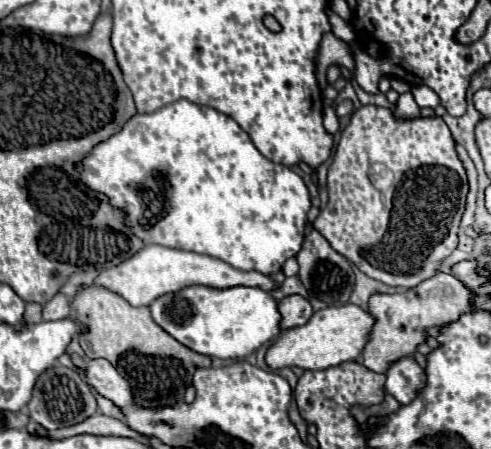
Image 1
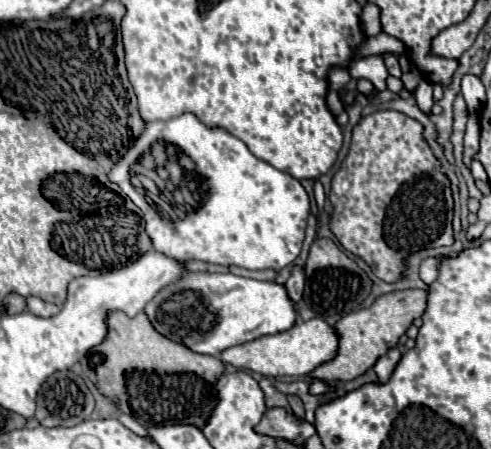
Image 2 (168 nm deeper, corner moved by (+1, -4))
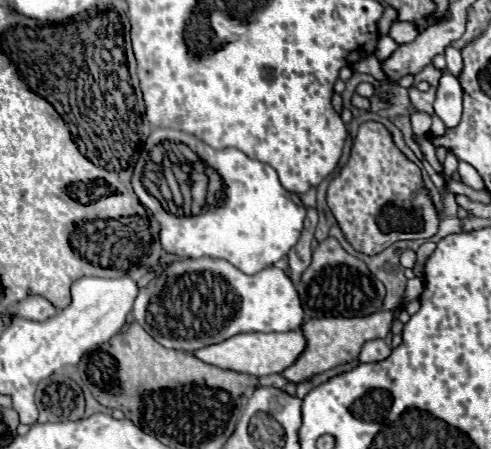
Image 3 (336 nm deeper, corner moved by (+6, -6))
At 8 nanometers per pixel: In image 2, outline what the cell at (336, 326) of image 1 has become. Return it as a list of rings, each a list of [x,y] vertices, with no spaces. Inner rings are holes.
[[[309,319],[309,321],[297,321],[291,329],[275,335],[265,335],[255,341],[249,341],[245,345],[237,345],[231,349],[225,349],[221,353],[223,363],[231,363],[237,369],[247,369],[261,373],[265,377],[281,377],[281,375],[309,375],[319,365],[331,361],[337,357],[339,349],[339,337],[337,329],[329,325],[325,319]]]

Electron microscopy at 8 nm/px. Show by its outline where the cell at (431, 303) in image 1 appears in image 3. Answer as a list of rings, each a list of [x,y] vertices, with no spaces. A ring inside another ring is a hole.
[[[376,311],[368,317],[350,317],[350,319],[348,317],[308,319],[306,323],[302,323],[302,331],[306,337],[304,355],[300,355],[300,359],[296,359],[296,363],[292,363],[292,367],[284,369],[280,375],[286,377],[288,381],[302,383],[316,373],[328,371],[342,363],[356,361],[362,345],[370,339],[384,339],[388,335],[390,327],[392,327],[392,311]]]

